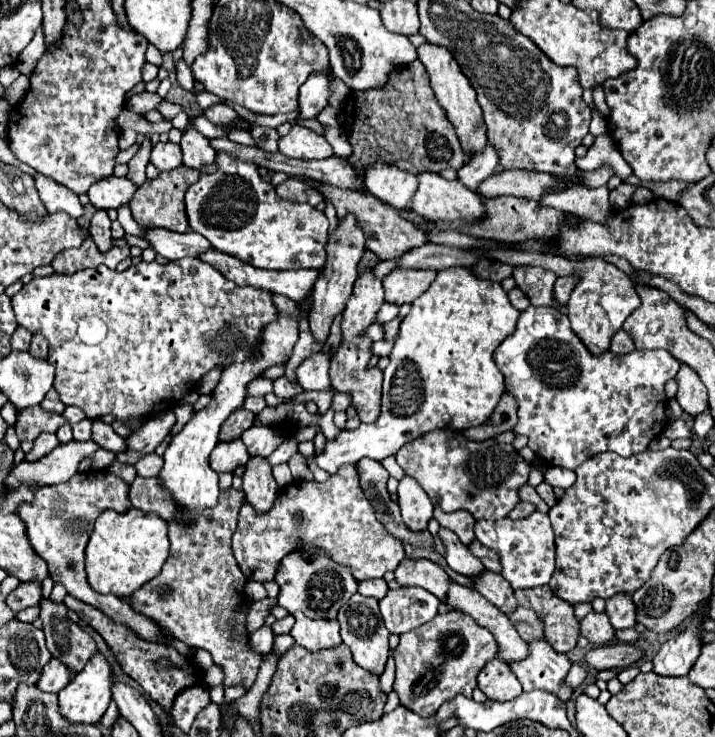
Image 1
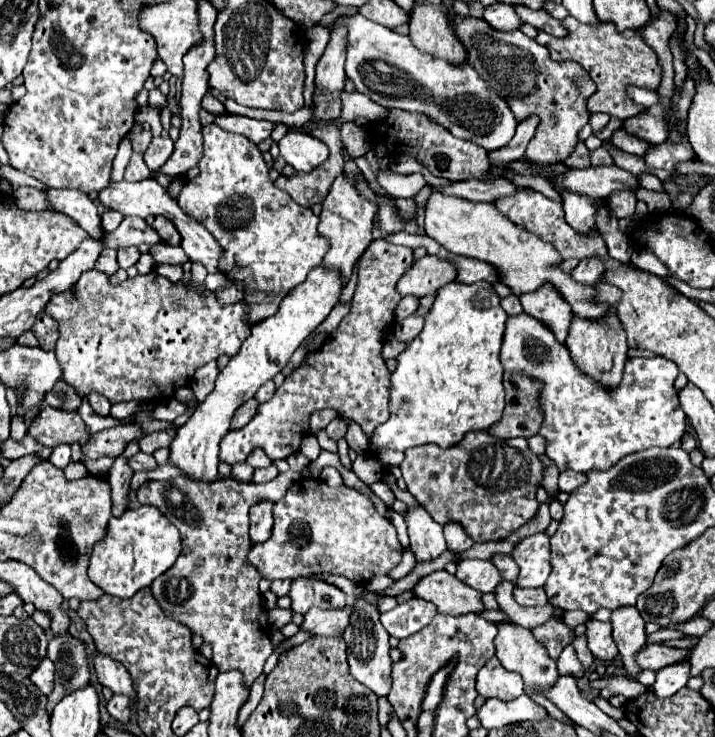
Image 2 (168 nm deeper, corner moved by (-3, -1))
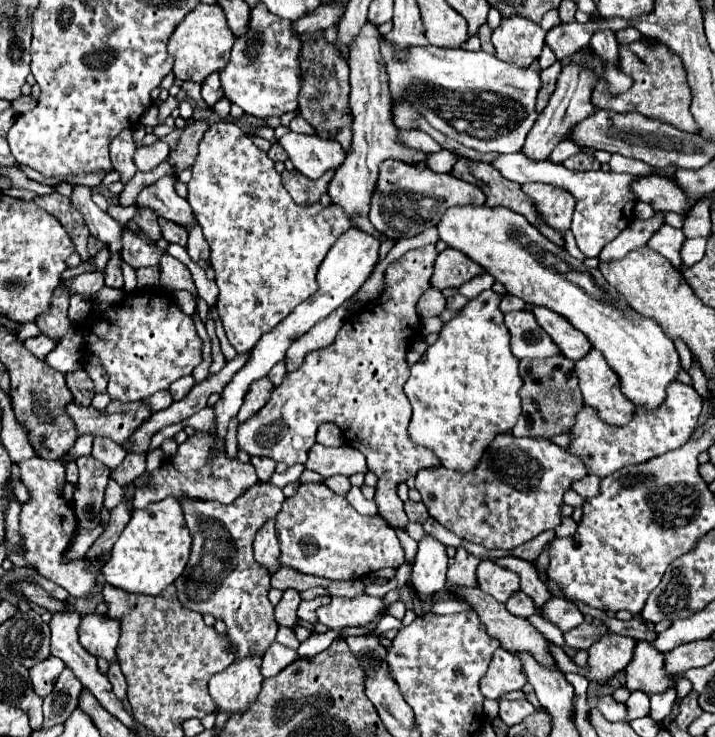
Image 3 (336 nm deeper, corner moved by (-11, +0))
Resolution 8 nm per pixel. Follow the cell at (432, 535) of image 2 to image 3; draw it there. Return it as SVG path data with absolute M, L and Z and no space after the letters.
M425 535L419 541L419 551L415 555L415 567L411 573L415 591L423 595L433 595L445 587L447 573L447 547L433 535Z

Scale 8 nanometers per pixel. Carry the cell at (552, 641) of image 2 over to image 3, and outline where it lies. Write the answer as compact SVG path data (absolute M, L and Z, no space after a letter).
M583 623L579 627L573 627L571 631L565 631L563 633L563 639L565 639L565 645L567 647L573 647L573 649L589 649L605 633L607 633L607 627L605 625L595 627L591 623Z

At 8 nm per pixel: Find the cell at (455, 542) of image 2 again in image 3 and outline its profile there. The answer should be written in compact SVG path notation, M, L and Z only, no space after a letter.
M457 547L455 563L447 571L447 585L449 587L475 587L475 569L479 565L479 559L473 557L467 549Z

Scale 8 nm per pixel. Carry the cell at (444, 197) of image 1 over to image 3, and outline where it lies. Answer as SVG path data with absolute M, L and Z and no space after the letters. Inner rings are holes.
M465 205L465 207L449 207L443 213L443 219L437 223L439 229L439 239L443 239L451 249L457 249L461 253L465 253L467 257L471 257L477 265L481 265L487 273L491 273L499 283L505 285L509 295L515 295L519 299L525 299L529 305L543 305L559 315L563 315L573 327L577 327L579 331L583 331L591 345L595 349L599 349L607 363L611 365L611 369L619 375L621 379L621 389L625 393L627 399L631 399L633 403L639 403L641 407L659 407L665 399L665 387L675 379L677 371L681 369L679 363L679 355L675 351L673 341L663 335L661 327L651 321L641 317L639 313L635 313L623 299L621 295L615 291L615 287L611 287L599 269L589 269L585 267L581 261L573 259L563 247L557 247L555 243L551 243L549 239L545 239L545 235L541 231L537 231L537 227L531 227L531 223L527 223L527 219L523 219L523 215L505 209L505 207L487 207L487 205ZM549 259L557 259L555 263L565 263L569 271L579 271L579 273L587 273L593 283L605 291L605 299L593 299L583 287L571 283L565 273L559 271L557 265L551 265Z

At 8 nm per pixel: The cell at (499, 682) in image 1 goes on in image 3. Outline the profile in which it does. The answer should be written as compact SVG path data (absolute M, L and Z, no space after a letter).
M497 649L493 653L487 675L481 679L481 693L487 699L499 699L505 693L521 691L525 683L527 677L521 671L521 661L509 651Z

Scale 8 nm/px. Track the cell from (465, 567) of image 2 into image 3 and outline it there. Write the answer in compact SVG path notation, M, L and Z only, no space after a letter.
M481 561L477 567L477 585L481 591L505 603L511 597L511 593L519 591L519 575L499 567L493 561Z

